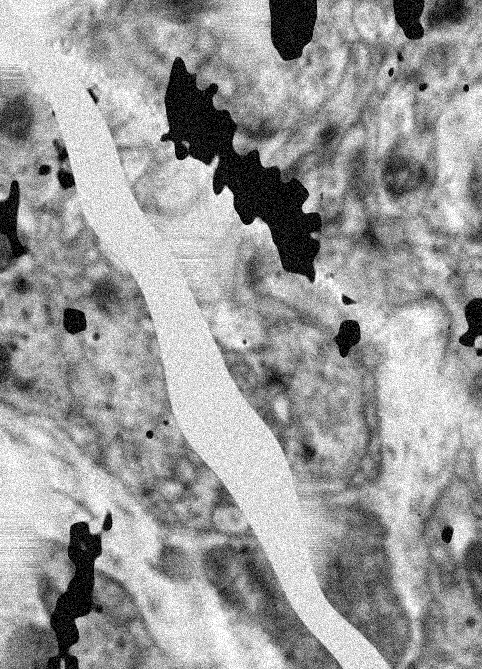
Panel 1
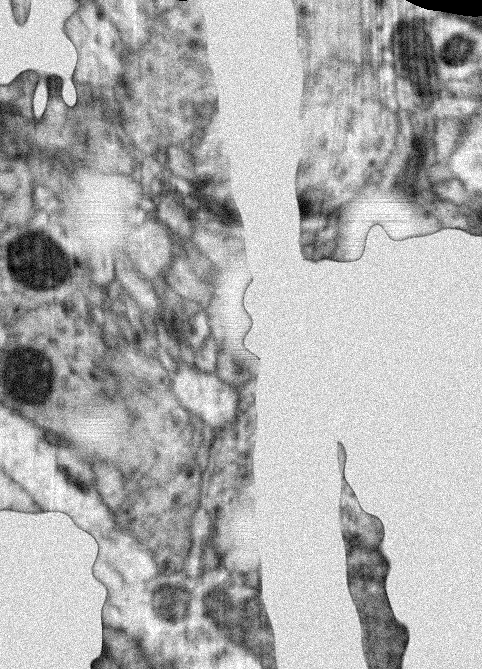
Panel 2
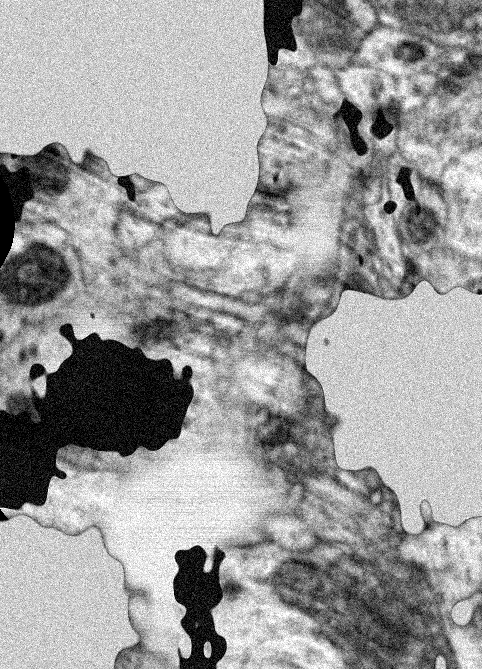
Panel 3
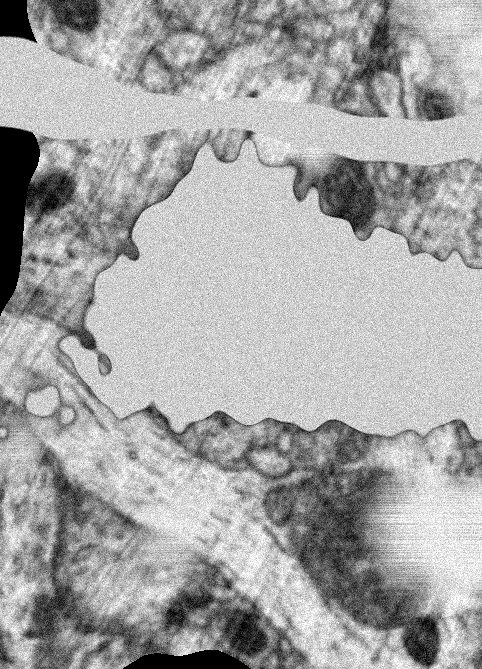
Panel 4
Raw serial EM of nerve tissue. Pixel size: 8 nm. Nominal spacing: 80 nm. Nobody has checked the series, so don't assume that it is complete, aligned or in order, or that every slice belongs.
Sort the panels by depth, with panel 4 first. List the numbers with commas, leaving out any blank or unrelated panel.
4, 3, 1, 2

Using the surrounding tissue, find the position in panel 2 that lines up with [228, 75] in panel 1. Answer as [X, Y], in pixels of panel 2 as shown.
[194, 166]

